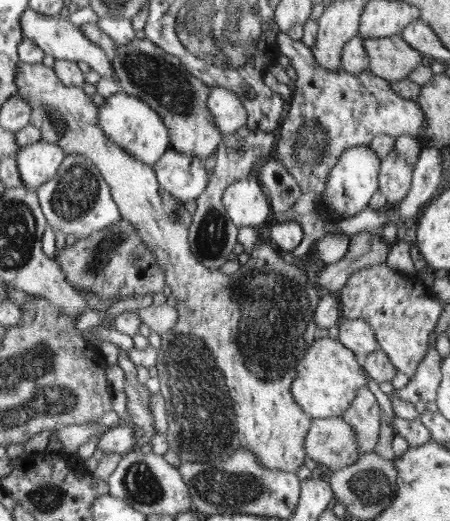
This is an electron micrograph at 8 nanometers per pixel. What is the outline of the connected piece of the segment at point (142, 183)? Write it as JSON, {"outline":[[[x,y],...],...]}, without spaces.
{"outline":[[[19,61],[16,69],[16,87],[18,88],[18,96],[21,96],[30,105],[30,122],[41,132],[41,139],[50,144],[57,144],[66,155],[84,155],[88,157],[101,170],[104,180],[111,188],[111,195],[117,204],[119,213],[124,220],[128,220],[130,224],[140,233],[142,240],[146,246],[157,256],[157,263],[164,271],[165,280],[172,290],[172,300],[176,300],[176,312],[179,314],[176,326],[166,332],[164,341],[161,344],[160,354],[157,366],[160,371],[156,376],[156,380],[160,382],[160,393],[164,396],[164,402],[167,404],[168,413],[168,433],[164,434],[168,441],[168,448],[175,452],[181,458],[181,463],[186,462],[220,462],[220,460],[228,460],[228,456],[232,456],[234,452],[244,450],[244,452],[252,452],[252,456],[256,456],[256,460],[260,462],[262,468],[276,471],[288,471],[296,473],[301,466],[304,465],[305,456],[305,437],[311,426],[311,418],[306,415],[304,409],[293,398],[291,391],[292,381],[295,379],[298,363],[302,360],[305,352],[314,344],[318,337],[319,326],[315,321],[315,310],[323,295],[310,272],[304,267],[299,266],[297,261],[293,261],[285,256],[276,246],[270,242],[268,238],[268,230],[265,226],[257,228],[259,235],[253,245],[253,250],[246,264],[232,275],[225,275],[224,272],[210,270],[202,266],[199,260],[192,254],[189,247],[189,230],[192,225],[192,216],[186,211],[184,202],[172,196],[165,191],[157,181],[155,170],[149,164],[138,160],[134,155],[129,155],[128,151],[119,147],[109,136],[101,129],[97,123],[99,108],[92,101],[90,96],[86,95],[82,88],[68,88],[57,78],[54,69],[48,68],[44,63],[28,64]]]}

